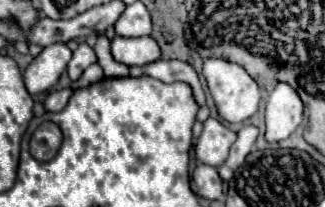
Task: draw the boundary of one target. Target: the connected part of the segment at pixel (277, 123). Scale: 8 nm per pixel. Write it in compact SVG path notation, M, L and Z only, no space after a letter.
M279 83L267 101L265 139L281 141L303 123L303 101L289 83Z

